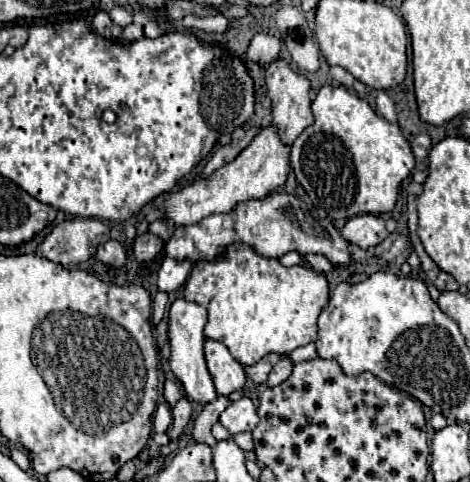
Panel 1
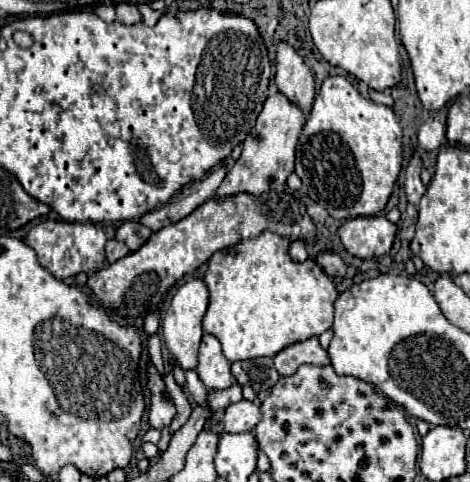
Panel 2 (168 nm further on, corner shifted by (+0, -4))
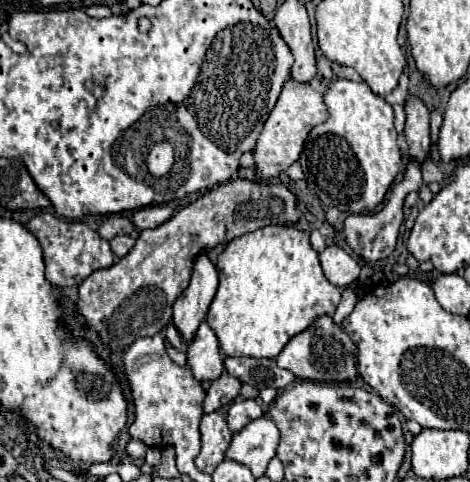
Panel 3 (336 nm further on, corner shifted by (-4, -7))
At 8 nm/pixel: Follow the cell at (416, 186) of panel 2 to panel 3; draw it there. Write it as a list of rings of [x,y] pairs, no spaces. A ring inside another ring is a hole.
[[[408,96],[406,104],[406,140],[410,146],[410,156],[418,162],[424,160],[430,146],[430,110],[418,96]]]

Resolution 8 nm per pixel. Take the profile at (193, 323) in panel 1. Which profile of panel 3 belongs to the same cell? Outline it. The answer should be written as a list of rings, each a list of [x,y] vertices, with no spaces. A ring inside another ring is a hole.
[[[206,250],[194,258],[194,268],[190,284],[174,302],[174,324],[182,334],[182,340],[190,340],[198,330],[198,324],[204,320],[210,302],[218,288],[218,272],[210,262]]]

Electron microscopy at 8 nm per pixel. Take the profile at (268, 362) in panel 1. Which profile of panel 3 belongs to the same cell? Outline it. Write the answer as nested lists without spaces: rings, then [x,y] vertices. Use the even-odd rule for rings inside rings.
[[[226,358],[224,360],[226,372],[232,376],[238,376],[242,382],[256,386],[258,390],[264,390],[268,386],[276,390],[284,390],[290,382],[294,382],[294,374],[278,368],[274,360],[268,358]]]

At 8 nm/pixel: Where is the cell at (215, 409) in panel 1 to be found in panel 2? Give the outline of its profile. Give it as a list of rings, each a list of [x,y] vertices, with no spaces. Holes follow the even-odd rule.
[[[234,383],[230,389],[224,391],[212,391],[208,405],[212,411],[224,411],[228,405],[238,403],[242,399],[242,387],[238,383]]]

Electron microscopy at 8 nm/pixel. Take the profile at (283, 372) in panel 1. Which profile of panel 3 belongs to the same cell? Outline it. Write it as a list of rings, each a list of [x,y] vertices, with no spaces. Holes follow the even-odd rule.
[[[324,314],[314,320],[312,326],[308,326],[304,332],[294,336],[290,344],[284,346],[284,350],[278,354],[276,364],[280,368],[290,370],[300,380],[314,380],[314,382],[348,382],[356,380],[358,376],[358,362],[356,362],[356,344],[352,338],[344,332],[340,324],[332,320],[332,316]]]

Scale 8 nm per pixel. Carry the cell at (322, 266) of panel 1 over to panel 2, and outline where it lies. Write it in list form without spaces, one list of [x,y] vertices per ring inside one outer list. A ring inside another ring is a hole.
[[[324,253],[324,255],[320,255],[316,259],[316,263],[324,269],[324,273],[328,277],[336,279],[336,277],[344,277],[344,273],[346,273],[346,265],[344,265],[344,261],[336,253]]]

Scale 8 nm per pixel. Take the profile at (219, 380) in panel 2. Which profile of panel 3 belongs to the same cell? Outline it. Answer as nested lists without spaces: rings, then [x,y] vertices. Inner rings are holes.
[[[206,322],[200,324],[194,338],[188,342],[186,364],[190,366],[194,378],[200,382],[216,380],[224,372],[218,338]]]

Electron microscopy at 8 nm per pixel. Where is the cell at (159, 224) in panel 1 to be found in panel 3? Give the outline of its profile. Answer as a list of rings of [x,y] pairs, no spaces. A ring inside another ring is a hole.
[[[148,206],[148,208],[140,208],[132,214],[132,224],[136,230],[156,228],[158,224],[166,222],[170,216],[172,216],[172,208],[168,208],[168,206]]]

